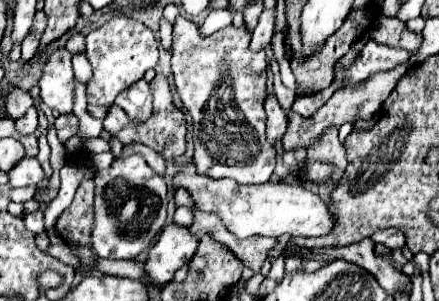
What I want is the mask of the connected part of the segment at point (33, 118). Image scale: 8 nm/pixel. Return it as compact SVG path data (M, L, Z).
M30 107L30 109L26 111L26 115L16 121L16 129L18 129L22 135L32 135L32 133L38 129L38 113L36 113L34 107Z

